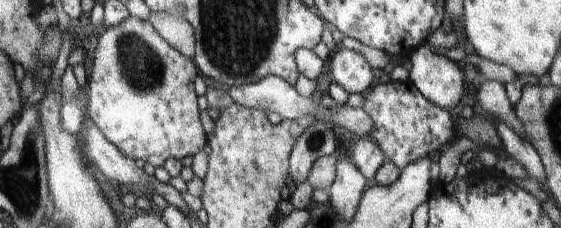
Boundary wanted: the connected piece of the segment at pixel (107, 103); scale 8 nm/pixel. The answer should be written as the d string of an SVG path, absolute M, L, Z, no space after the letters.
M129 16L116 26L107 28L99 39L91 67L90 85L86 87L86 113L125 157L133 161L141 159L156 168L163 167L167 159L181 160L187 155L197 155L207 145L193 83L198 75L195 62L171 47L149 20Z

